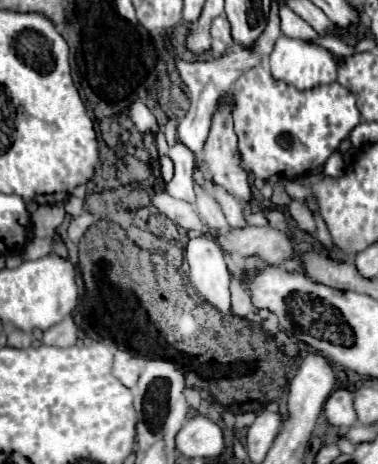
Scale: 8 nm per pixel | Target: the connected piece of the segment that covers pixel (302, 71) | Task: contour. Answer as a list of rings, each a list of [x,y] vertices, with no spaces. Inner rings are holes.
[[[280,35],[276,45],[274,45],[274,51],[270,55],[270,67],[272,67],[274,79],[286,81],[286,83],[294,85],[296,89],[310,89],[310,87],[316,87],[316,85],[334,83],[338,61],[336,61],[332,51],[328,51],[328,49],[324,49],[324,47],[312,43],[312,41],[292,39],[292,37]]]

